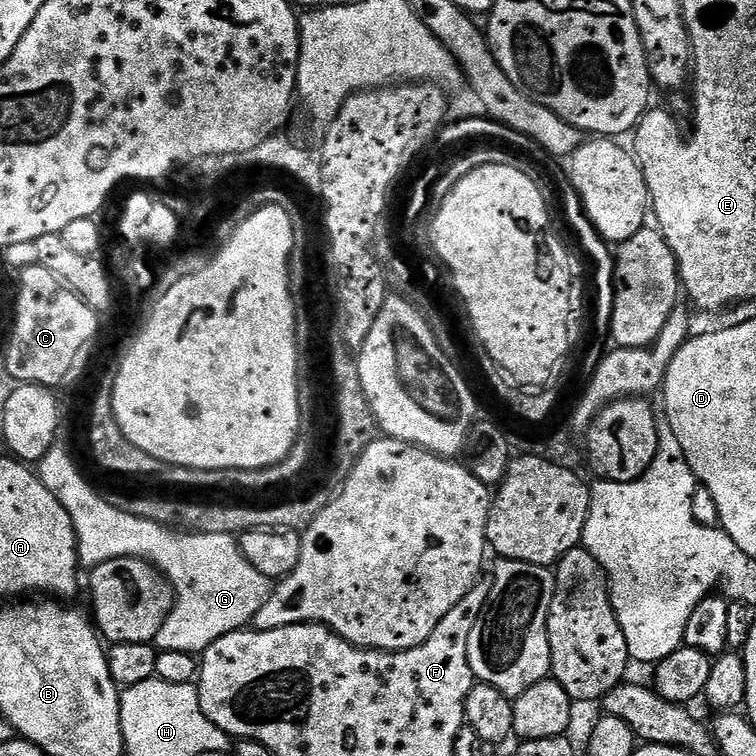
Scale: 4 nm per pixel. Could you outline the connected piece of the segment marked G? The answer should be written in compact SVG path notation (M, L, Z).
M53 446L38 461L38 475L46 490L50 490L50 494L62 502L66 514L70 514L79 563L91 570L102 562L133 556L160 569L174 589L172 609L154 641L159 651L182 650L203 654L218 638L251 625L254 614L258 614L258 610L262 610L262 602L266 602L270 581L250 566L236 536L193 536L138 518L123 507L115 508L88 485L71 454L60 447Z

